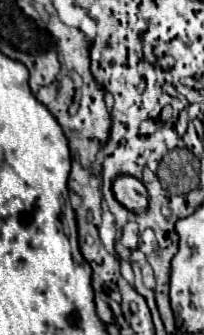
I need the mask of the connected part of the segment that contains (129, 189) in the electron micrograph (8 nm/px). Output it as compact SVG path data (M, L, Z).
M118 176L112 184L112 190L114 190L114 196L116 200L132 210L132 212L144 212L148 208L148 192L144 188L144 184L134 178L134 176Z

